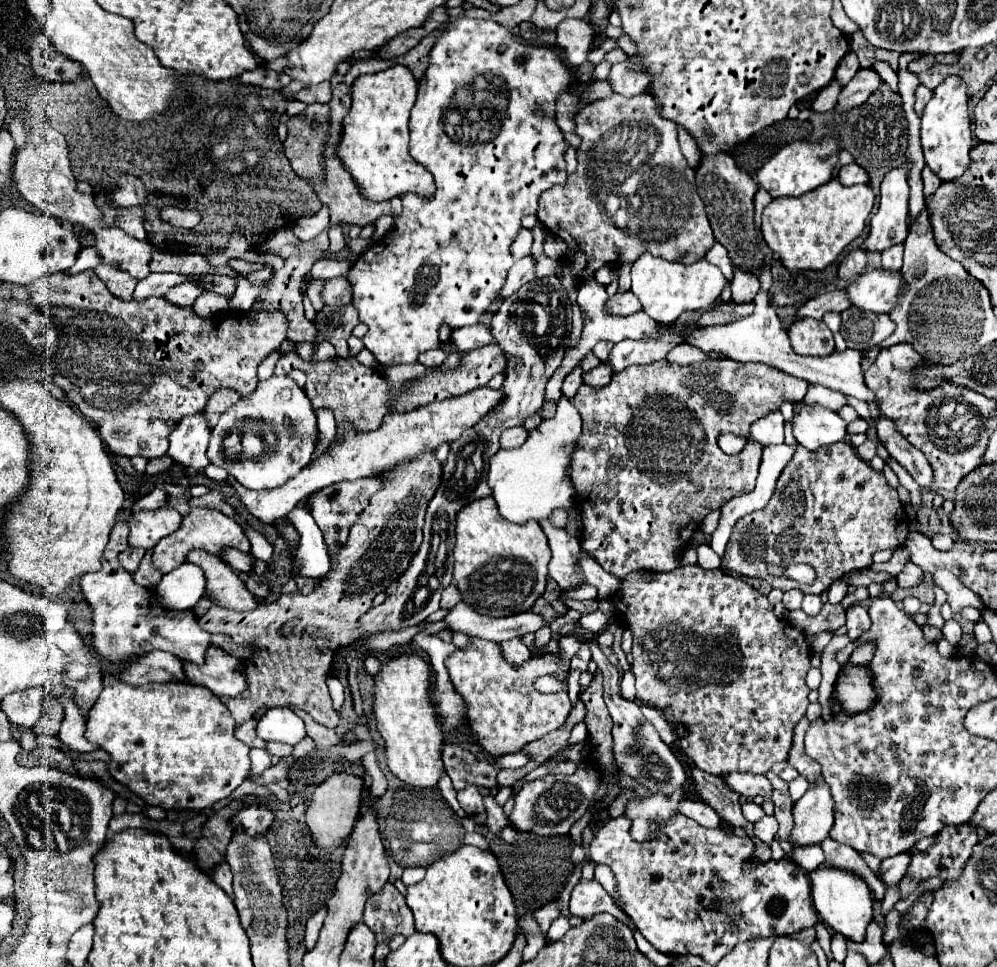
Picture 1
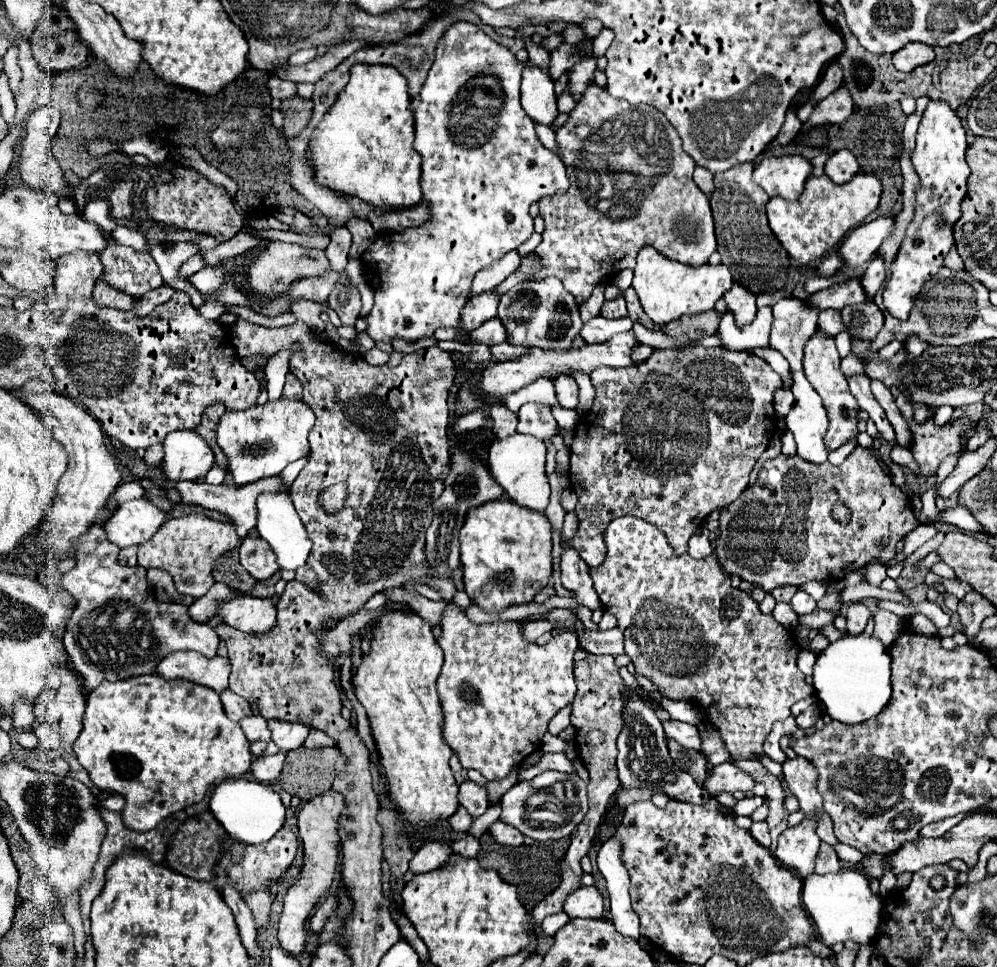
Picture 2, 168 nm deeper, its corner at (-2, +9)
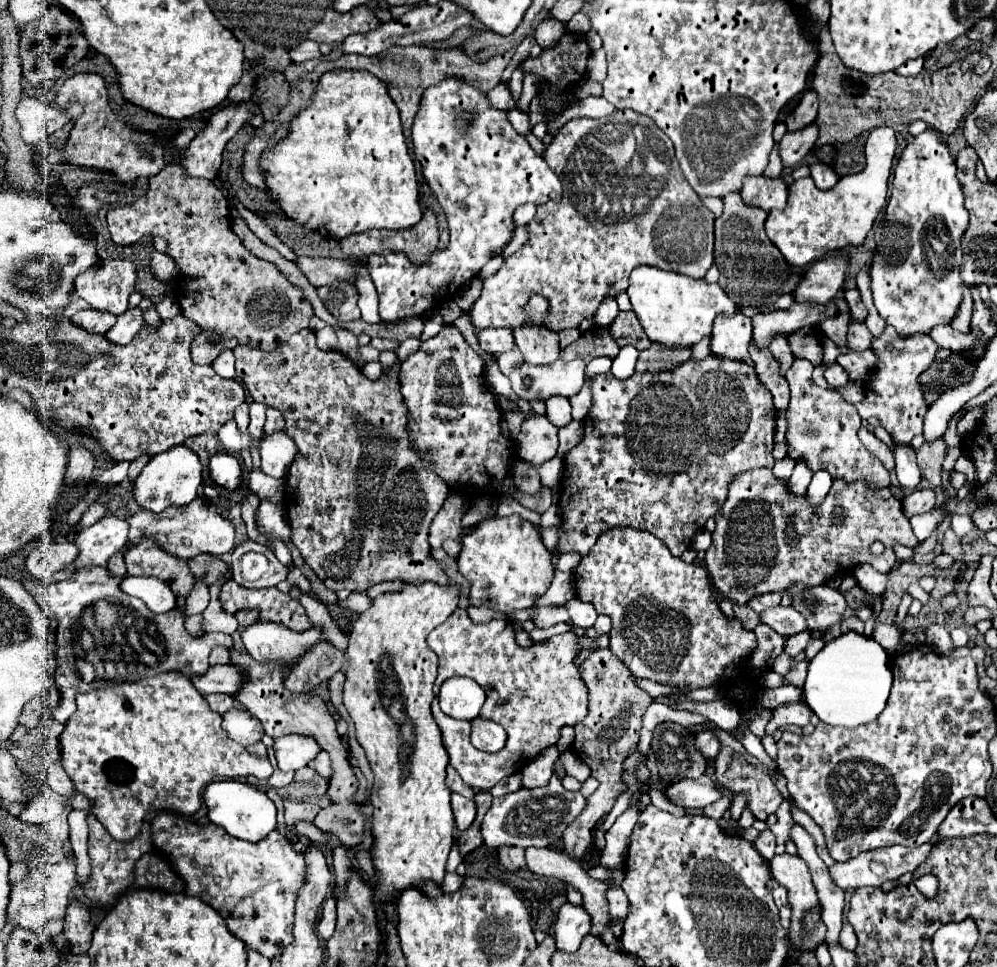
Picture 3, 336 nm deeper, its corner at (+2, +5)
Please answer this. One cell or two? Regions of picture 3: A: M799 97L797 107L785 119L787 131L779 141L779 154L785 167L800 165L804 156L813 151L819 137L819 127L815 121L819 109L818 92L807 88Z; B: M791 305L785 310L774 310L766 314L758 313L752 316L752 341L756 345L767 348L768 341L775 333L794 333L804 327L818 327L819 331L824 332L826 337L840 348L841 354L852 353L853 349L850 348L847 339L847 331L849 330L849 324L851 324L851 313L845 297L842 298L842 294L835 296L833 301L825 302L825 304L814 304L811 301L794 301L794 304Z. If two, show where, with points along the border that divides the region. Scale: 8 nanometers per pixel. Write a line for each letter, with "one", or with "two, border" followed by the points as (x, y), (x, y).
A: two, border (814, 121), (799, 129), (787, 131)
B: two, border (833, 301), (836, 302), (837, 313), (832, 317), (825, 318), (818, 326)

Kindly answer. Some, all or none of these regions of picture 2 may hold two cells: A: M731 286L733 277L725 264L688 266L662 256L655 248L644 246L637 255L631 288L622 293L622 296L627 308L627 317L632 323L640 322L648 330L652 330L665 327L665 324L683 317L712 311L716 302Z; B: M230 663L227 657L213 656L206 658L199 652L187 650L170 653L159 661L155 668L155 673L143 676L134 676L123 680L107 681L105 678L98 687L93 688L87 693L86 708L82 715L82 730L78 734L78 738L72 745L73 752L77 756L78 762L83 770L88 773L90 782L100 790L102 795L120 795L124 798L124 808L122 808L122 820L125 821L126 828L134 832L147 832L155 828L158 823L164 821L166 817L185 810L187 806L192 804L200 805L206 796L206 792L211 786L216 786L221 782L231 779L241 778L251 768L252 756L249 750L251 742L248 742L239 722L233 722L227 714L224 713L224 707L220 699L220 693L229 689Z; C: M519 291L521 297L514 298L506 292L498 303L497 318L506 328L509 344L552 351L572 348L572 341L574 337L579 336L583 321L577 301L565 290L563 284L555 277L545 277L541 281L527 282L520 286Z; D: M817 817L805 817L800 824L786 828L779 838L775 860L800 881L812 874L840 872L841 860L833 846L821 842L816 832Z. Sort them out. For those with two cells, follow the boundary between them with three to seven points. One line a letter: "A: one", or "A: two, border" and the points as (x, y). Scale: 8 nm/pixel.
A: two, border (631, 286), (642, 310), (655, 327)
B: two, border (155, 673), (166, 679), (187, 679), (211, 687), (219, 693)
C: one
D: two, border (821, 842), (814, 860), (815, 872)

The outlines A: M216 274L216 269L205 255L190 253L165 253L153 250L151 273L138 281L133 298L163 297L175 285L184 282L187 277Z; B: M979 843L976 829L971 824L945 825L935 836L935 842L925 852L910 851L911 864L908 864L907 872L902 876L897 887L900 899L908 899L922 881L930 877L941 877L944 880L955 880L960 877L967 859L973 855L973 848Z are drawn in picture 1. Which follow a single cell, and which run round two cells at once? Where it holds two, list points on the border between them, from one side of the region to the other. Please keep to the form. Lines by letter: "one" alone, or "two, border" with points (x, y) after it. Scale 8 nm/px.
A: two, border (151, 272), (173, 271), (187, 276)
B: one

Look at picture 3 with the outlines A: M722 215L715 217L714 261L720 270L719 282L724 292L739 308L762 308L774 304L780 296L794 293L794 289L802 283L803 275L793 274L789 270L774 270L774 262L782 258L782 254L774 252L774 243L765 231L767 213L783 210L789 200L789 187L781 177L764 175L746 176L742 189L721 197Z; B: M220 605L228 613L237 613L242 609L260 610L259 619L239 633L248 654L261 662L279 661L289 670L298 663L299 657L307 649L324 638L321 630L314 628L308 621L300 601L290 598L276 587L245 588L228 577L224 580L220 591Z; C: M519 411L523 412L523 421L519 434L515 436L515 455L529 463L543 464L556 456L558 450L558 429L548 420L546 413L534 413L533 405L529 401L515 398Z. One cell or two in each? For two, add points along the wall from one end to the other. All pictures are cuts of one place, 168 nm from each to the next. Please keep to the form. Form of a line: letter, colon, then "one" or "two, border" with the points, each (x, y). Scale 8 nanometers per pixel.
A: two, border (740, 191), (741, 197), (747, 203), (762, 207), (767, 212)
B: two, border (258, 619), (275, 621), (296, 631), (312, 627)
C: one

